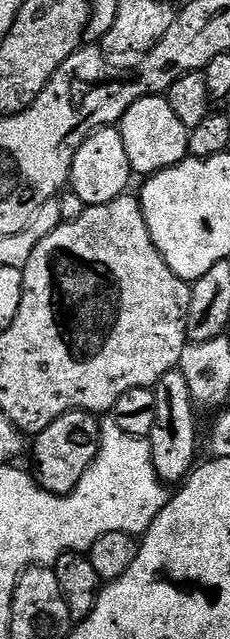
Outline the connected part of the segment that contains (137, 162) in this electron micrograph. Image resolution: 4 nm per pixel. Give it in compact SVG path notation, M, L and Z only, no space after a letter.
M164 95L144 96L123 114L119 121L123 146L127 149L127 162L138 177L148 178L156 172L167 170L189 156L190 129L179 122Z

